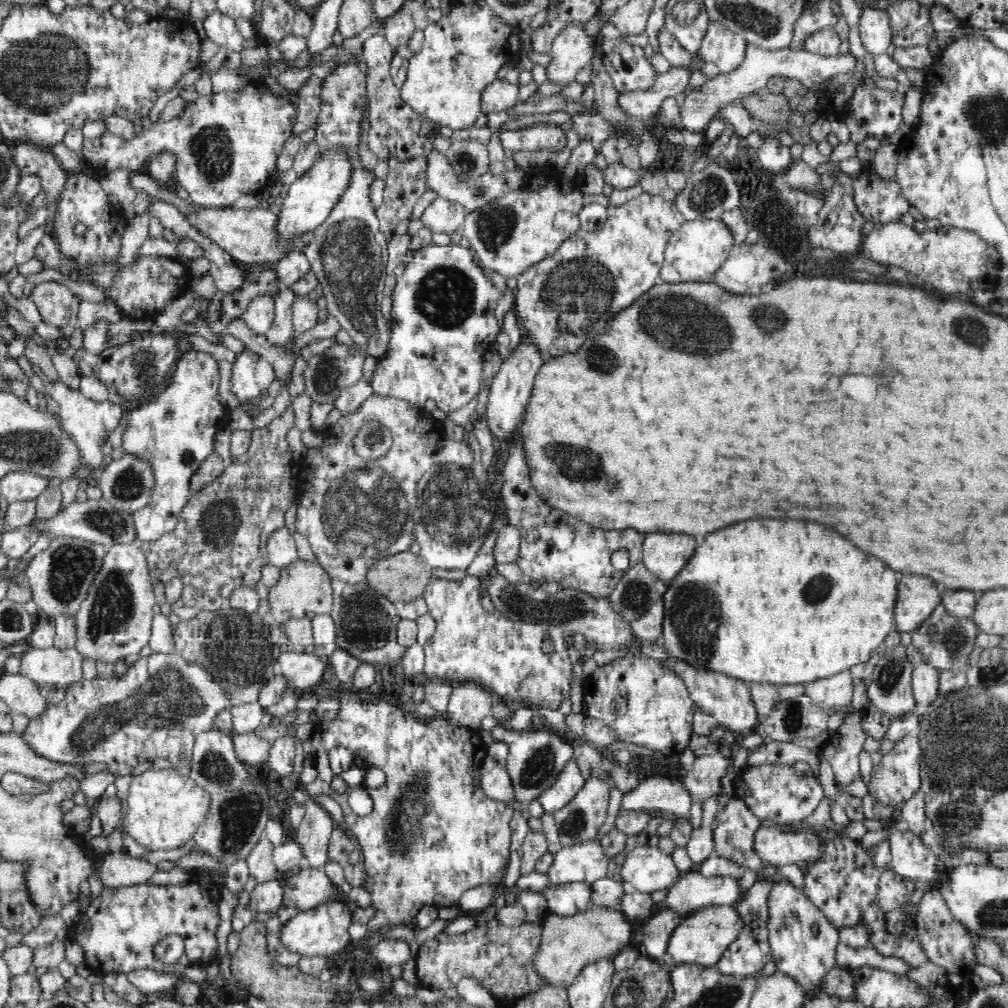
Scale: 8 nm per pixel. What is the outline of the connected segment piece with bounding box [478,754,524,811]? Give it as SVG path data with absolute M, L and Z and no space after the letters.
M487 754L479 768L478 776L479 786L488 798L510 802L515 809L522 810L524 804L520 804L520 801L515 802L510 775L504 764L496 762L496 759Z

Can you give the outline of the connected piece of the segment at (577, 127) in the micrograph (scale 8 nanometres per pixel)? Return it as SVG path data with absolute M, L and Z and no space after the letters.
M574 112L567 118L572 119L571 129L578 134L582 141L590 141L595 149L599 149L604 140L608 140L614 134L614 127L602 118L598 112Z

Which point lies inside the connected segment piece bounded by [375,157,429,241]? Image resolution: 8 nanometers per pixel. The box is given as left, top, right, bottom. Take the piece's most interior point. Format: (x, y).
(405, 183)

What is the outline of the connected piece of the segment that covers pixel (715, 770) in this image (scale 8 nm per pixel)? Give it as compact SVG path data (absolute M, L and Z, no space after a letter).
M715 752L696 756L688 766L683 785L692 797L691 813L688 821L693 828L700 826L702 820L702 802L719 792L721 780L728 774L732 758Z

